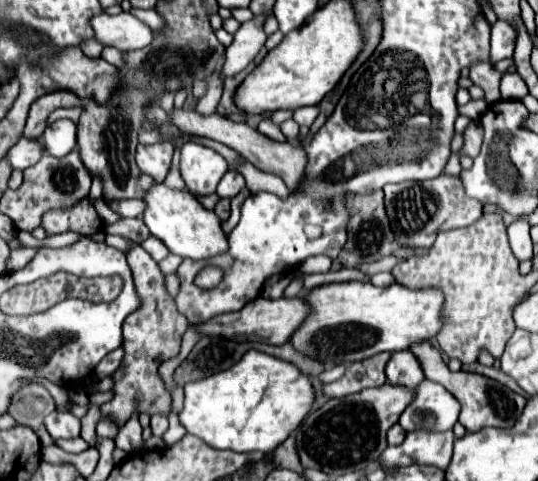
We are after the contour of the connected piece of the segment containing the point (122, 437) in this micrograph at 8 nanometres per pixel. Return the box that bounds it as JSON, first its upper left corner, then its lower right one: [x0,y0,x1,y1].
[115,411,141,453]

